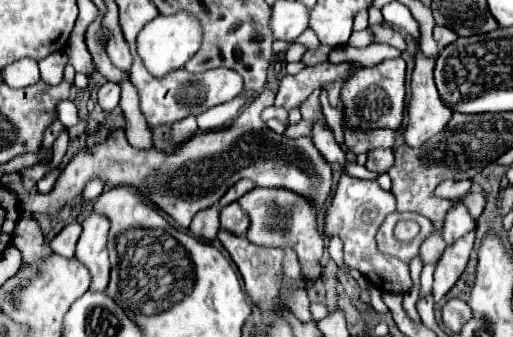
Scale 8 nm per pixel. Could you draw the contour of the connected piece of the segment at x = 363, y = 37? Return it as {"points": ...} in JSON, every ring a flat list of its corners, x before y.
{"points":[[365,29,365,31,355,31,355,33,351,35,351,41,349,41,349,45,353,45,353,47,367,47,367,45,371,45,371,43,375,43,375,41,373,41,373,33,371,33,369,29]]}

